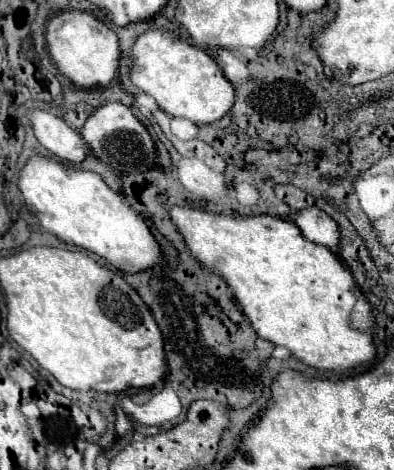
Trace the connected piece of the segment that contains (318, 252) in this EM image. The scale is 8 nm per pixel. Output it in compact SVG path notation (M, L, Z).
M174 206L170 210L170 216L172 216L172 222L178 226L178 230L184 234L184 240L192 252L192 256L204 264L208 270L214 270L216 274L220 274L228 286L234 290L236 294L236 300L244 312L244 316L252 322L252 328L258 332L260 338L272 342L272 344L280 344L280 346L286 346L300 362L312 366L312 368L318 368L318 370L324 370L324 372L344 372L344 370L350 370L350 368L356 368L360 364L366 364L370 362L374 356L376 356L376 348L374 348L374 312L368 304L368 298L364 296L364 292L360 290L360 286L356 284L354 276L350 274L350 270L344 266L342 260L338 260L338 256L330 250L330 248L324 248L320 244L314 244L310 240L306 240L300 232L300 228L290 222L290 220L282 220L282 218L274 218L274 216L224 216L224 214L210 214L210 212L204 212L204 210L194 210L194 208L182 208L182 206Z

